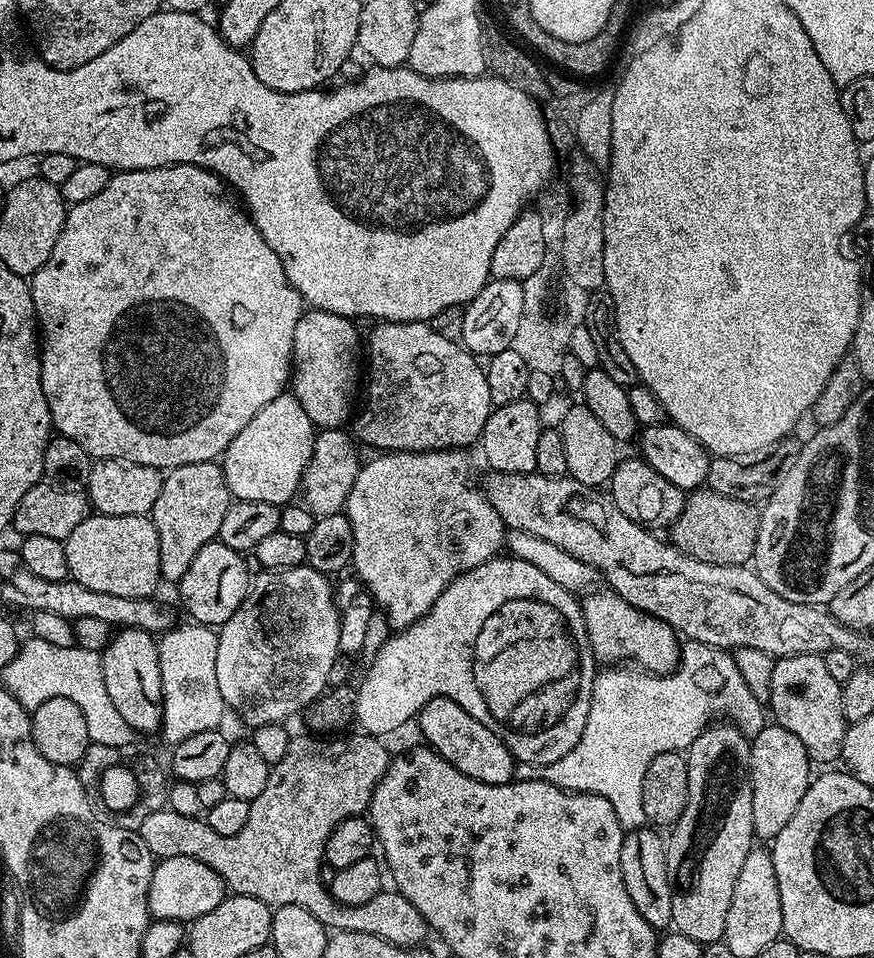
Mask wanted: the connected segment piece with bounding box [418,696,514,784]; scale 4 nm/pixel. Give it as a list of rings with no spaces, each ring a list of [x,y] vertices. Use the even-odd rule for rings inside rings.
[[[435,696],[420,711],[419,724],[420,732],[424,735],[423,743],[446,758],[450,766],[462,770],[462,774],[487,784],[507,784],[513,779],[514,761],[502,738],[498,738],[494,730],[486,730],[478,718],[470,718],[470,714],[466,714],[458,702],[445,696]]]

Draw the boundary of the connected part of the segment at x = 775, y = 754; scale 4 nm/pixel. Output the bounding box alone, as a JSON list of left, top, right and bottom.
[750,723,814,842]

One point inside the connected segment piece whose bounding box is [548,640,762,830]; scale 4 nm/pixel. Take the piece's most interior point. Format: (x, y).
(634, 716)

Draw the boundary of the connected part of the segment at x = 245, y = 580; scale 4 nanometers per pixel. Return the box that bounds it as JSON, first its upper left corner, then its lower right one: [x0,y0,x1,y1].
[178,542,250,626]

